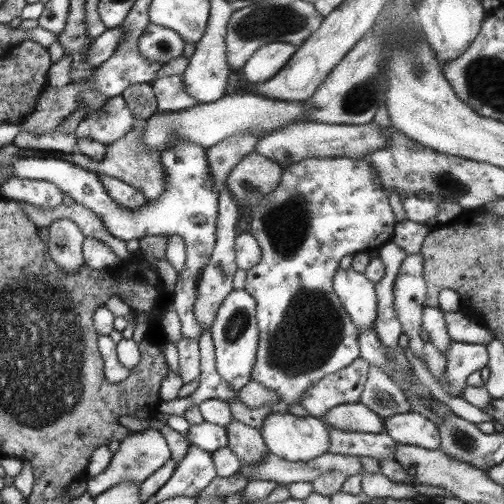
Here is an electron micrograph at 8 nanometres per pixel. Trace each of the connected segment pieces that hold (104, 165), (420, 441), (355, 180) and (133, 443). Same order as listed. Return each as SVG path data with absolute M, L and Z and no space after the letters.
M136 119L133 125L131 125L131 129L125 135L107 145L107 151L103 153L103 157L98 162L86 158L84 154L75 152L52 154L52 157L56 158L56 160L71 162L74 166L79 166L84 170L93 171L105 176L112 176L129 185L133 185L145 197L145 203L147 203L147 201L159 197L159 193L163 191L163 175L167 174L162 170L160 153L149 149L141 141L141 132L145 130L143 126L145 126L145 121L143 119Z
M417 412L387 416L382 420L384 432L397 444L425 449L439 449L440 437L433 422Z
M345 157L303 158L287 165L282 169L282 179L275 190L261 197L250 212L242 214L247 218L246 232L255 238L261 253L259 262L245 271L244 282L247 294L255 300L258 328L251 381L275 393L276 402L253 410L238 405L237 400L228 402L228 406L233 420L259 432L267 415L287 414L287 407L298 404L305 390L358 358L358 330L333 292L333 275L342 256L377 249L389 241L397 221L373 167L363 160Z
M146 429L139 433L129 434L125 439L119 441L119 447L111 455L109 464L105 467L105 470L95 475L92 479L85 480L85 492L91 497L95 497L105 492L105 489L109 489L111 485L115 485L115 483L121 481L133 481L133 483L139 484L147 476L155 472L157 468L165 464L169 458L169 449L159 430Z

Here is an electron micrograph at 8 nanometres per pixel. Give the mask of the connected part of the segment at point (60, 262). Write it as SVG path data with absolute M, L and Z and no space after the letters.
M67 218L53 221L48 227L48 240L45 242L51 260L59 269L73 273L83 265L83 233L75 223Z

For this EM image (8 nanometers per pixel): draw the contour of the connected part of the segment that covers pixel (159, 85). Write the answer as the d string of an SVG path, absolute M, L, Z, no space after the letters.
M181 75L159 77L150 82L155 97L155 108L159 113L173 113L195 106L193 97L181 86Z

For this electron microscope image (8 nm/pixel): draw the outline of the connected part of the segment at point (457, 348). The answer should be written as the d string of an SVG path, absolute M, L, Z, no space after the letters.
M453 341L446 350L445 358L446 368L442 378L448 388L444 392L453 397L461 397L467 376L486 367L488 361L485 345Z

